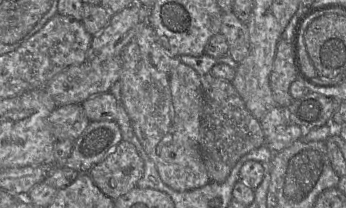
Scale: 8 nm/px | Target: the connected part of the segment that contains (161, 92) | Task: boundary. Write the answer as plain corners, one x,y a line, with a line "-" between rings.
148,23
139,29
124,47
121,102
130,119
133,132
154,163
164,184
177,191
191,191
210,182
199,148
203,114
201,76
168,54

